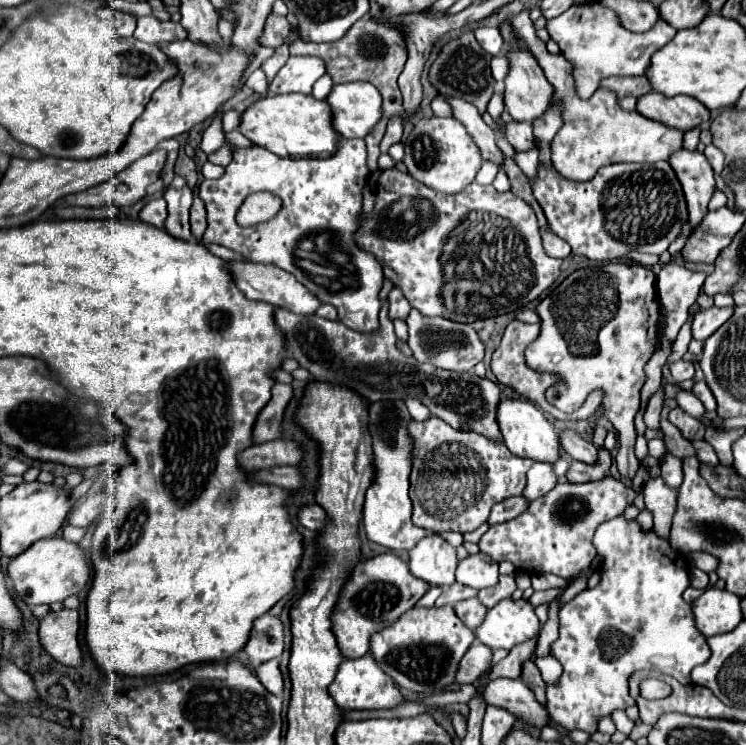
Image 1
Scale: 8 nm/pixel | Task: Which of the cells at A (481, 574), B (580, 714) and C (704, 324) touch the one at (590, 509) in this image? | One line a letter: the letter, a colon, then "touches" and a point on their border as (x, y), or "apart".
A: touches (490, 556)
B: touches (598, 527)
C: apart

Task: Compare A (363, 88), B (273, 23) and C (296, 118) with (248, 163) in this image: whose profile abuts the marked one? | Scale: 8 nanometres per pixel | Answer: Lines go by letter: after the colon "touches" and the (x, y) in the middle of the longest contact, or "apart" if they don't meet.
A: touches (351, 137)
B: apart
C: touches (297, 157)

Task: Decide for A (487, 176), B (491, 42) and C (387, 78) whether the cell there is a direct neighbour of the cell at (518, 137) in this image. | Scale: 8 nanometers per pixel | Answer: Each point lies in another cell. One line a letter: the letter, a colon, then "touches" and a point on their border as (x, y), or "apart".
A: apart
B: apart
C: apart

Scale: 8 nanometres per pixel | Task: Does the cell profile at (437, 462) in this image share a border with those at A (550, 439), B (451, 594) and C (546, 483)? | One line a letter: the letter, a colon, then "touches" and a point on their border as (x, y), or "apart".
A: touches (517, 454)
B: apart
C: touches (526, 478)

